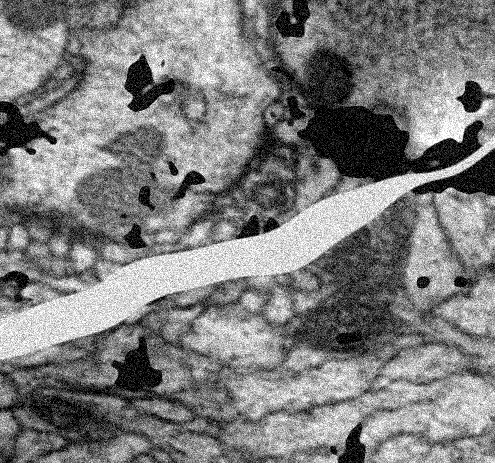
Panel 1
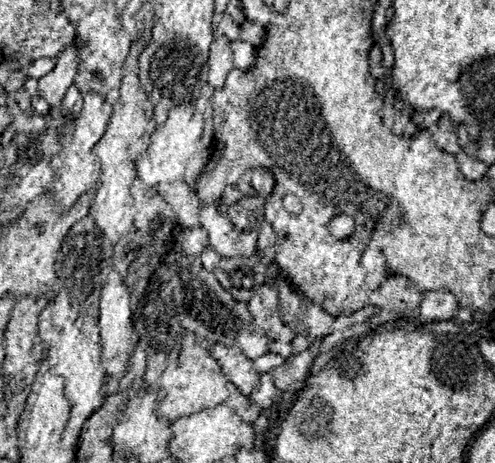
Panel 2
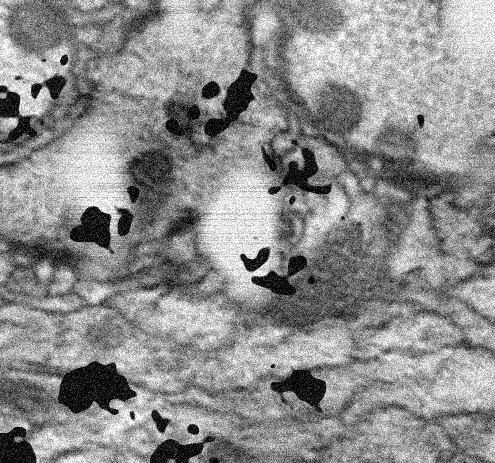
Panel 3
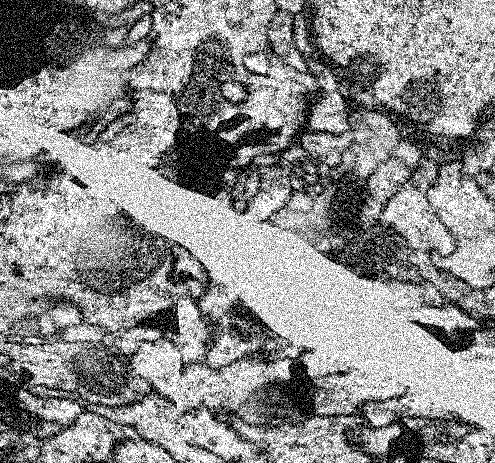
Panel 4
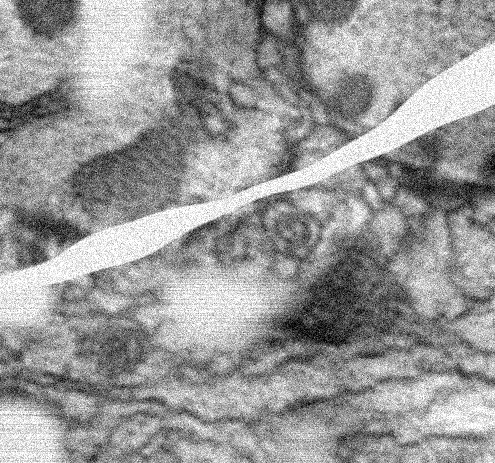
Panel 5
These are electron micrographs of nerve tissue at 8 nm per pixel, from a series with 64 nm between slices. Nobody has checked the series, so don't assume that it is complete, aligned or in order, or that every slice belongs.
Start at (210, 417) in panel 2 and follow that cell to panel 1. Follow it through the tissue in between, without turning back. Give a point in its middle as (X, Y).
(475, 234)

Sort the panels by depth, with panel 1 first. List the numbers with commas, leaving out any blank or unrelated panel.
1, 3, 5, 4, 2

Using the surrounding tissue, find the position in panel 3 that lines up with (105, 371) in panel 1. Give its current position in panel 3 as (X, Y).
(70, 353)

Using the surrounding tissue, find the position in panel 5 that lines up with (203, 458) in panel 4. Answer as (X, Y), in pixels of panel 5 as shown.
(238, 462)

